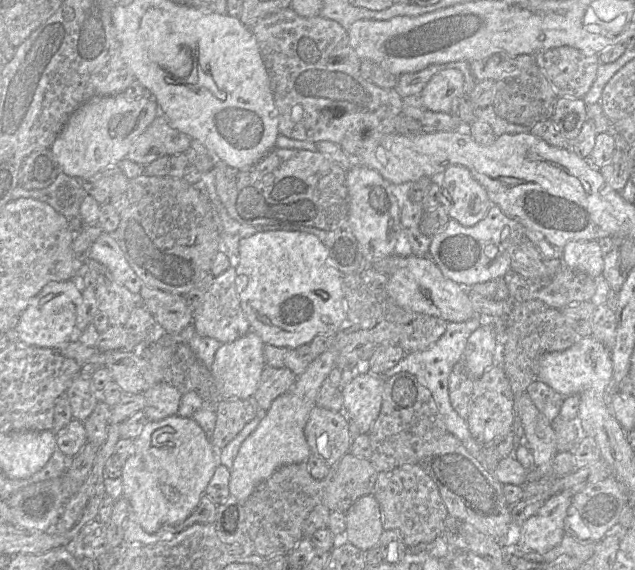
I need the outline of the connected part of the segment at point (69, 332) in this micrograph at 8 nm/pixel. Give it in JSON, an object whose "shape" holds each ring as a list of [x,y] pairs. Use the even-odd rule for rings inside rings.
{"shape":[[[77,279],[47,283],[19,315],[16,325],[18,340],[31,346],[57,348],[74,338],[81,290]]]}

